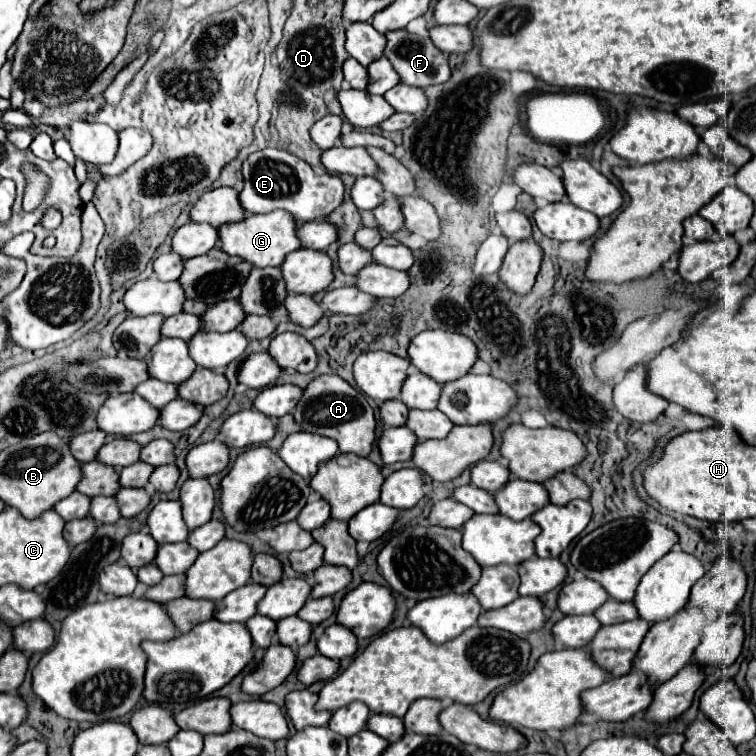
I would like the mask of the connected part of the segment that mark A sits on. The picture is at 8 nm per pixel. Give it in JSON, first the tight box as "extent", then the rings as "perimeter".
{"extent":[294,375,376,457],"perimeter":[[[320,375],[304,389],[304,395],[294,409],[294,419],[302,425],[304,431],[334,439],[340,445],[342,453],[368,457],[376,439],[374,411],[368,405],[366,395],[336,375]]]}

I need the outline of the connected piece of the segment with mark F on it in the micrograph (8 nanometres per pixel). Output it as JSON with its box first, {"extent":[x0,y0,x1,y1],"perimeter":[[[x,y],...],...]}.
{"extent":[384,29,452,87],"perimeter":[[[406,29],[400,31],[390,31],[386,35],[388,45],[384,55],[390,59],[390,63],[394,65],[396,73],[400,75],[402,83],[406,85],[414,85],[414,87],[428,87],[428,85],[438,85],[438,83],[446,83],[452,75],[450,65],[446,55],[432,43],[430,37],[420,37],[414,33],[408,33]]]}

